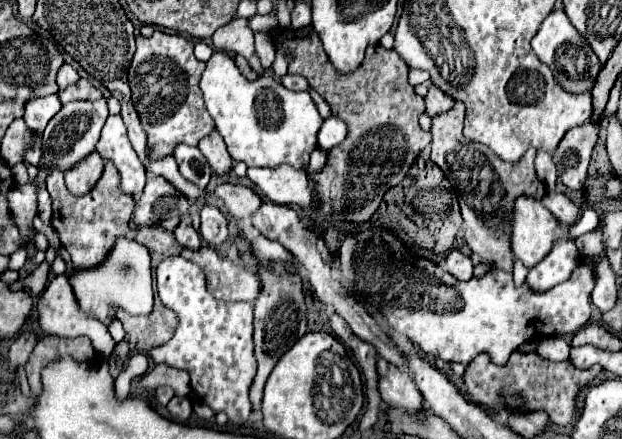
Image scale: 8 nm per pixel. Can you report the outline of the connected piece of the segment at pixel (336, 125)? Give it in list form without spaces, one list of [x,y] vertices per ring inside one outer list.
[[[329,116],[323,120],[325,124],[319,128],[317,144],[321,150],[331,150],[333,146],[341,144],[347,136],[347,124],[335,116]]]

